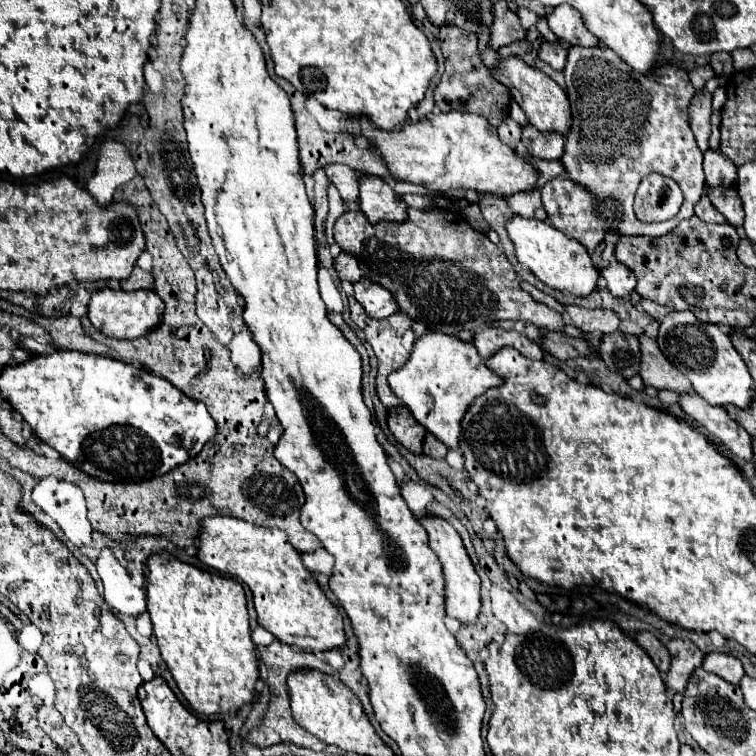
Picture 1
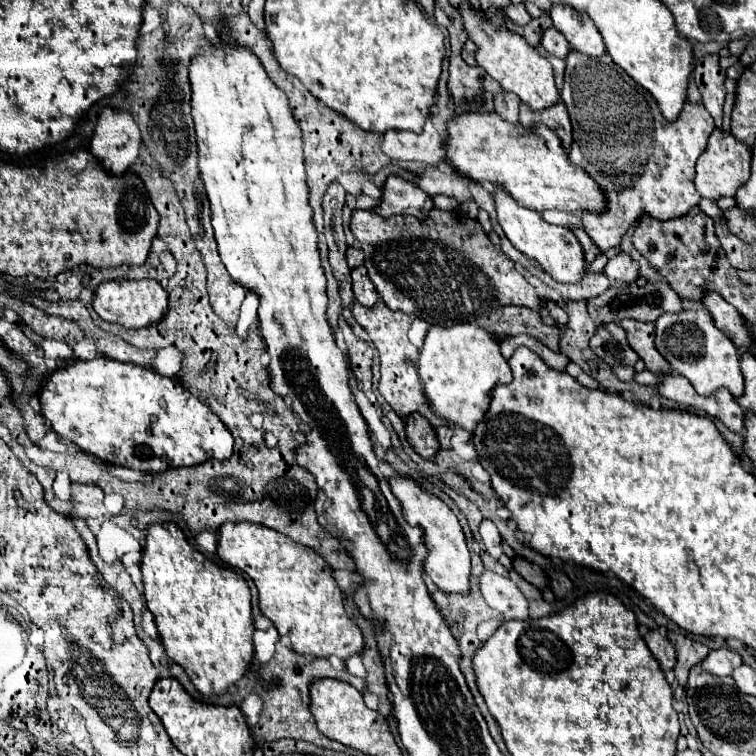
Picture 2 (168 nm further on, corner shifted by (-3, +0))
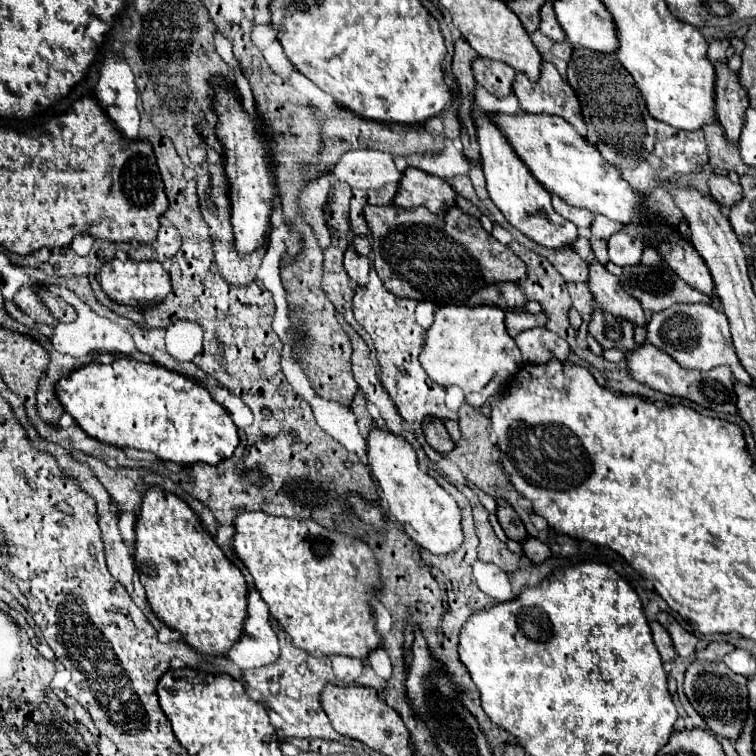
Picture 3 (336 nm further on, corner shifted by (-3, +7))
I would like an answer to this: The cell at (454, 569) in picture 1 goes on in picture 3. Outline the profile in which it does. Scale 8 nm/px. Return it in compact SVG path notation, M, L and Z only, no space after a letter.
M373 424L367 436L367 470L379 482L391 516L403 524L405 532L421 548L433 554L447 554L461 546L463 532L457 502L437 484L435 478L417 468L415 450L403 436Z

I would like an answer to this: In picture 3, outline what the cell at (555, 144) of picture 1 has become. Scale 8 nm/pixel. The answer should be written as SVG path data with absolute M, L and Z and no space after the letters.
M543 62L541 64L541 76L535 82L527 80L527 76L523 76L523 72L517 72L515 82L513 82L513 92L517 94L519 104L521 104L521 108L525 112L529 112L529 114L555 114L555 116L561 116L569 124L573 124L579 132L583 132L583 136L587 134L587 126L583 122L583 116L581 116L579 98L575 96L573 88L567 84L567 80L557 72L557 68L551 62Z

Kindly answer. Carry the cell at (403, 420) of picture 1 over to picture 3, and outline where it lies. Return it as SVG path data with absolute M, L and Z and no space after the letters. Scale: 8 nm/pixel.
M427 418L423 422L423 432L425 432L425 438L427 442L431 444L431 448L439 454L447 454L455 448L455 442L451 440L449 432L445 430L443 422L439 422L437 418Z

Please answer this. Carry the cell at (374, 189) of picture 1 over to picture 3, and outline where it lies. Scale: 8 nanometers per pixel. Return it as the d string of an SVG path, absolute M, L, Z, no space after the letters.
M407 168L399 182L393 204L403 208L427 206L433 214L443 214L455 206L457 192L443 178L431 176L419 168Z

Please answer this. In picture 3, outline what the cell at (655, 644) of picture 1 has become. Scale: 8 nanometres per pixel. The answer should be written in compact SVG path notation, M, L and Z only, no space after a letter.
M651 622L651 632L653 632L653 640L655 640L659 654L663 656L663 662L673 662L677 652L675 652L675 646L671 642L669 632L659 622Z

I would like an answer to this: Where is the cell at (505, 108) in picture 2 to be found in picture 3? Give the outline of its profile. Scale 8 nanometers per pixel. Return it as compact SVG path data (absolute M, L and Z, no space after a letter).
M481 56L473 58L473 74L475 74L475 80L497 98L507 96L515 80L513 68L507 68L507 64L499 64L495 60L483 60Z

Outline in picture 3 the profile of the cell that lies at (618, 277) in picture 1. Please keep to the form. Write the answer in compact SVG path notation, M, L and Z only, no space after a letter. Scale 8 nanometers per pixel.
M621 230L609 238L609 260L617 266L635 266L645 250L641 238L633 238L629 232Z

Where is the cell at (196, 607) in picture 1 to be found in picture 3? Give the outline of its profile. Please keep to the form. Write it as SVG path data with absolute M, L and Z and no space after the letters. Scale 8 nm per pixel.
M149 488L143 496L135 522L135 566L145 588L153 612L173 630L183 634L183 640L201 654L227 654L239 640L247 618L247 584L241 570L223 554L215 538L201 526L197 514L179 496L167 494L161 488Z

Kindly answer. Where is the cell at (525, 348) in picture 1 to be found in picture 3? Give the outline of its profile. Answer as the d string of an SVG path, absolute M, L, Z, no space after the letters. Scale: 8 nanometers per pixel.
M531 328L521 332L515 338L519 350L523 352L523 362L527 364L545 364L551 356L559 358L561 362L569 354L569 344L561 336L549 332L547 328Z

